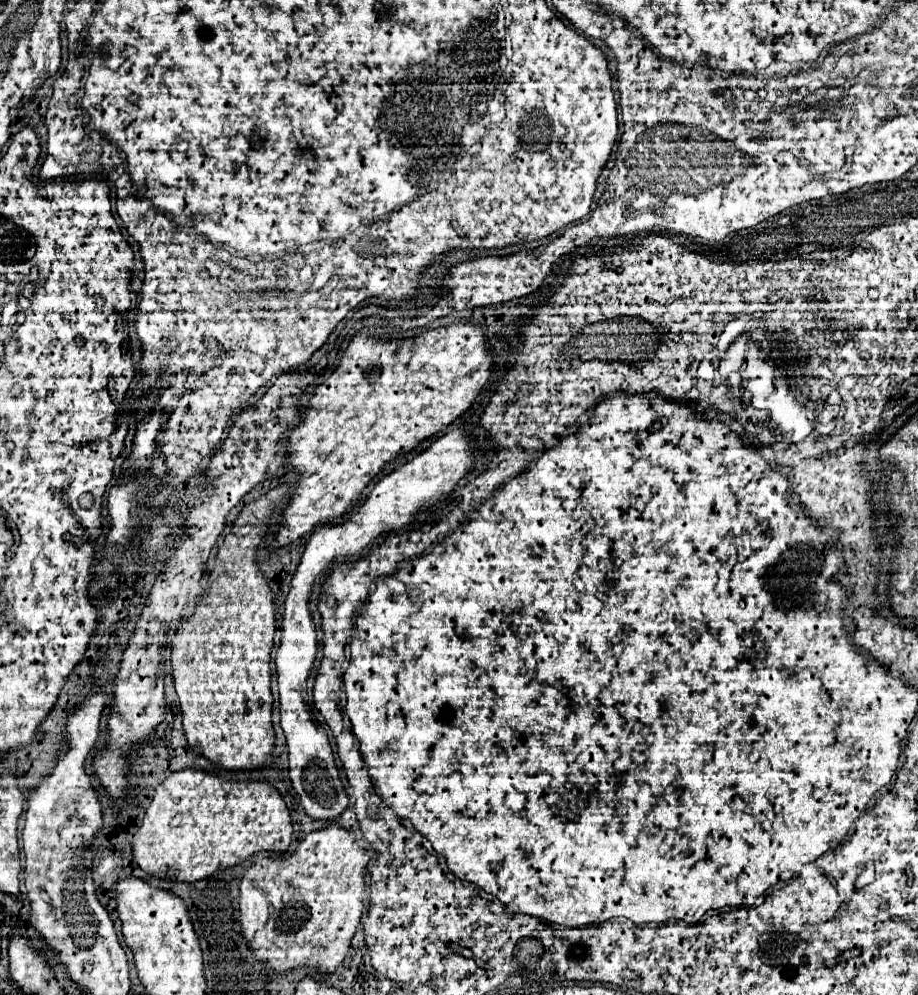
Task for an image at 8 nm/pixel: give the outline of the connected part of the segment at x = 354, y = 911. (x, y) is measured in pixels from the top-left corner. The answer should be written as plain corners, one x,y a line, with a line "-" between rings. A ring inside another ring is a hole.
330,825
330,827
324,827
324,829
308,833
300,841
300,845
298,845
298,849
294,853
264,857
264,859
256,861
252,867
248,867
244,877
242,877
242,883
240,883
240,913
242,913
242,933
244,933
246,941
248,941
248,945
254,949
256,959
266,961
278,973
294,969
294,967
302,967
302,965
314,965
322,973
332,973
336,969
336,965
340,965
344,961
344,957
348,953
348,947
350,947
350,941
352,941
352,937
354,937
354,933
356,933
356,929
360,925
362,911
364,911
362,901
366,899
364,877
366,877
366,865
370,865
370,861
374,861
374,853
370,853
370,849
362,849
348,829
344,829
340,825

